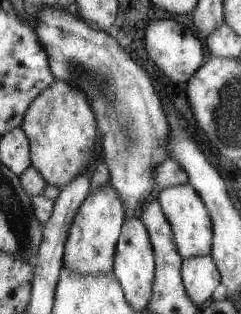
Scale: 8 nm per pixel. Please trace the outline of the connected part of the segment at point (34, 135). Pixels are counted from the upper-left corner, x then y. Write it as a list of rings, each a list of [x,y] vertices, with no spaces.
[[[54,78],[53,82],[29,103],[19,127],[28,140],[31,165],[41,174],[47,185],[56,186],[58,190],[61,190],[72,178],[83,171],[87,164],[92,165],[93,160],[90,159],[96,154],[99,138],[94,112],[83,92],[69,86],[69,83]]]

